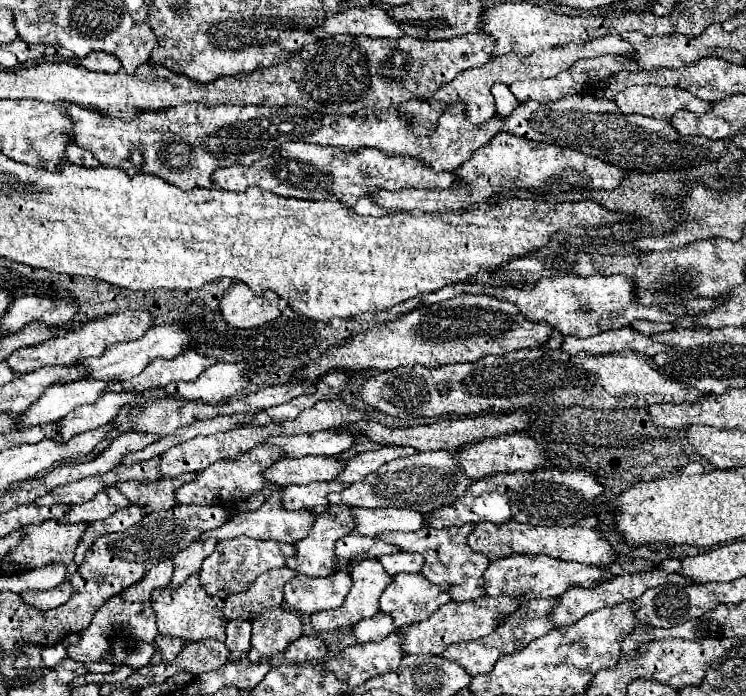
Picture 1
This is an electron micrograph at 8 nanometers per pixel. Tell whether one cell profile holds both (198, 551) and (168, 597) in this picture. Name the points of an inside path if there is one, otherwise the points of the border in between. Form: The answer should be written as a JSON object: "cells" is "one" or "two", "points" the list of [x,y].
{"cells":"two","points":[[170,585],[172,587],[177,587],[179,586],[179,584],[182,584],[185,580],[187,580],[187,578],[189,578],[191,574],[199,573]]}

